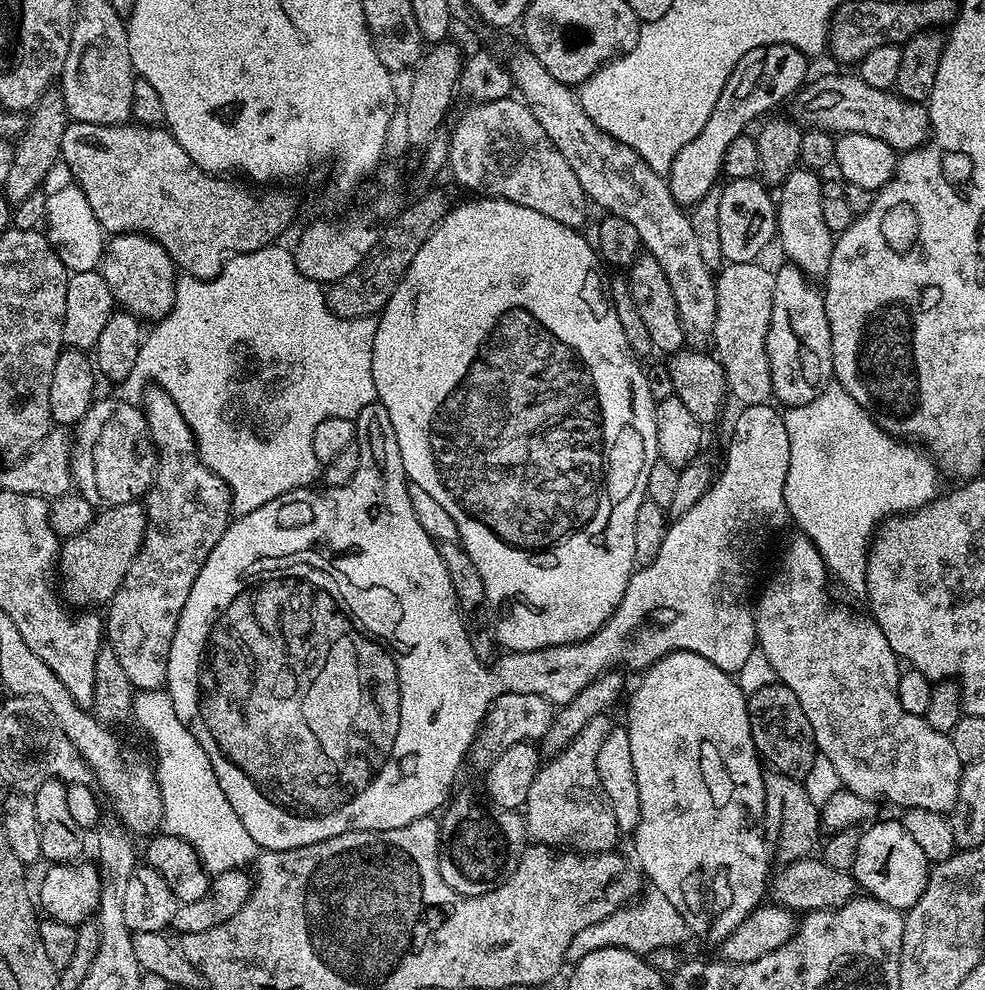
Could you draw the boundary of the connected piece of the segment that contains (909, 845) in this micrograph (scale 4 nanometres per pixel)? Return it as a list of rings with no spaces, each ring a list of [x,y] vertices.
[[[899,819],[879,820],[872,822],[877,824],[869,823],[860,832],[858,854],[854,854],[851,874],[857,885],[868,891],[865,893],[871,899],[880,900],[891,908],[907,910],[918,902],[918,898],[922,898],[922,890],[926,890],[930,861],[926,854],[922,854],[922,846],[910,838]]]

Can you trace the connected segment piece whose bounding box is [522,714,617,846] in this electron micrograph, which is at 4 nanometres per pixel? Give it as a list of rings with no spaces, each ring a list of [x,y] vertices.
[[[603,714],[586,722],[579,734],[557,756],[551,757],[536,773],[534,782],[530,782],[530,794],[526,794],[522,815],[529,837],[535,843],[555,846],[571,832],[617,831],[612,803],[596,768],[602,742],[606,742],[614,727],[608,718]]]

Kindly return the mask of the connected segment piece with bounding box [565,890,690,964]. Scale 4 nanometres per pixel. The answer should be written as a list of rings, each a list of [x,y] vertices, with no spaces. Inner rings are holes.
[[[655,890],[648,892],[644,898],[639,897],[635,902],[624,905],[602,922],[586,926],[581,932],[574,934],[565,959],[575,964],[586,954],[604,948],[626,949],[647,956],[654,950],[680,947],[679,945],[690,936],[690,929],[686,926],[685,919],[678,914],[674,906],[669,905],[669,900],[661,892]]]

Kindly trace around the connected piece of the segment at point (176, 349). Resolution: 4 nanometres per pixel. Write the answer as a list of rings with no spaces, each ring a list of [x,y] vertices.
[[[283,243],[268,244],[246,254],[238,254],[224,263],[224,269],[212,280],[200,280],[197,276],[181,275],[176,282],[174,306],[167,316],[155,321],[145,335],[138,354],[138,362],[134,362],[134,370],[130,370],[126,381],[127,387],[143,389],[151,381],[157,388],[164,388],[170,398],[182,410],[182,418],[190,426],[196,439],[196,449],[200,451],[200,460],[232,491],[232,512],[236,516],[250,514],[250,510],[258,510],[258,506],[266,506],[266,502],[274,502],[287,492],[299,488],[312,488],[315,480],[322,476],[322,466],[318,458],[314,458],[314,430],[318,430],[318,422],[326,422],[326,418],[346,418],[351,420],[362,410],[362,406],[377,403],[374,374],[372,373],[372,355],[374,354],[374,334],[376,333],[376,316],[362,318],[342,318],[335,316],[326,303],[325,289],[317,280],[306,278],[298,270],[291,247],[283,248]]]

